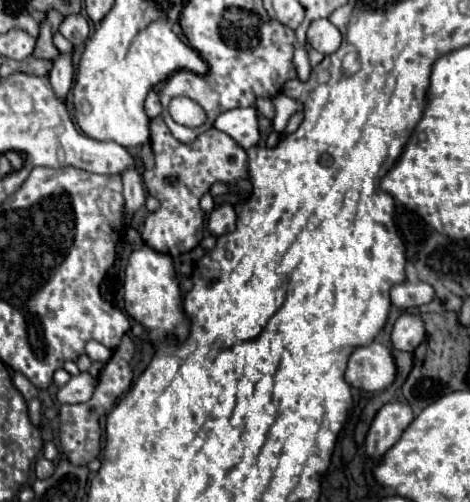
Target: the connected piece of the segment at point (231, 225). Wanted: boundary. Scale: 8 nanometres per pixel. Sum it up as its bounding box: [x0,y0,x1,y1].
[209,203,237,237]

